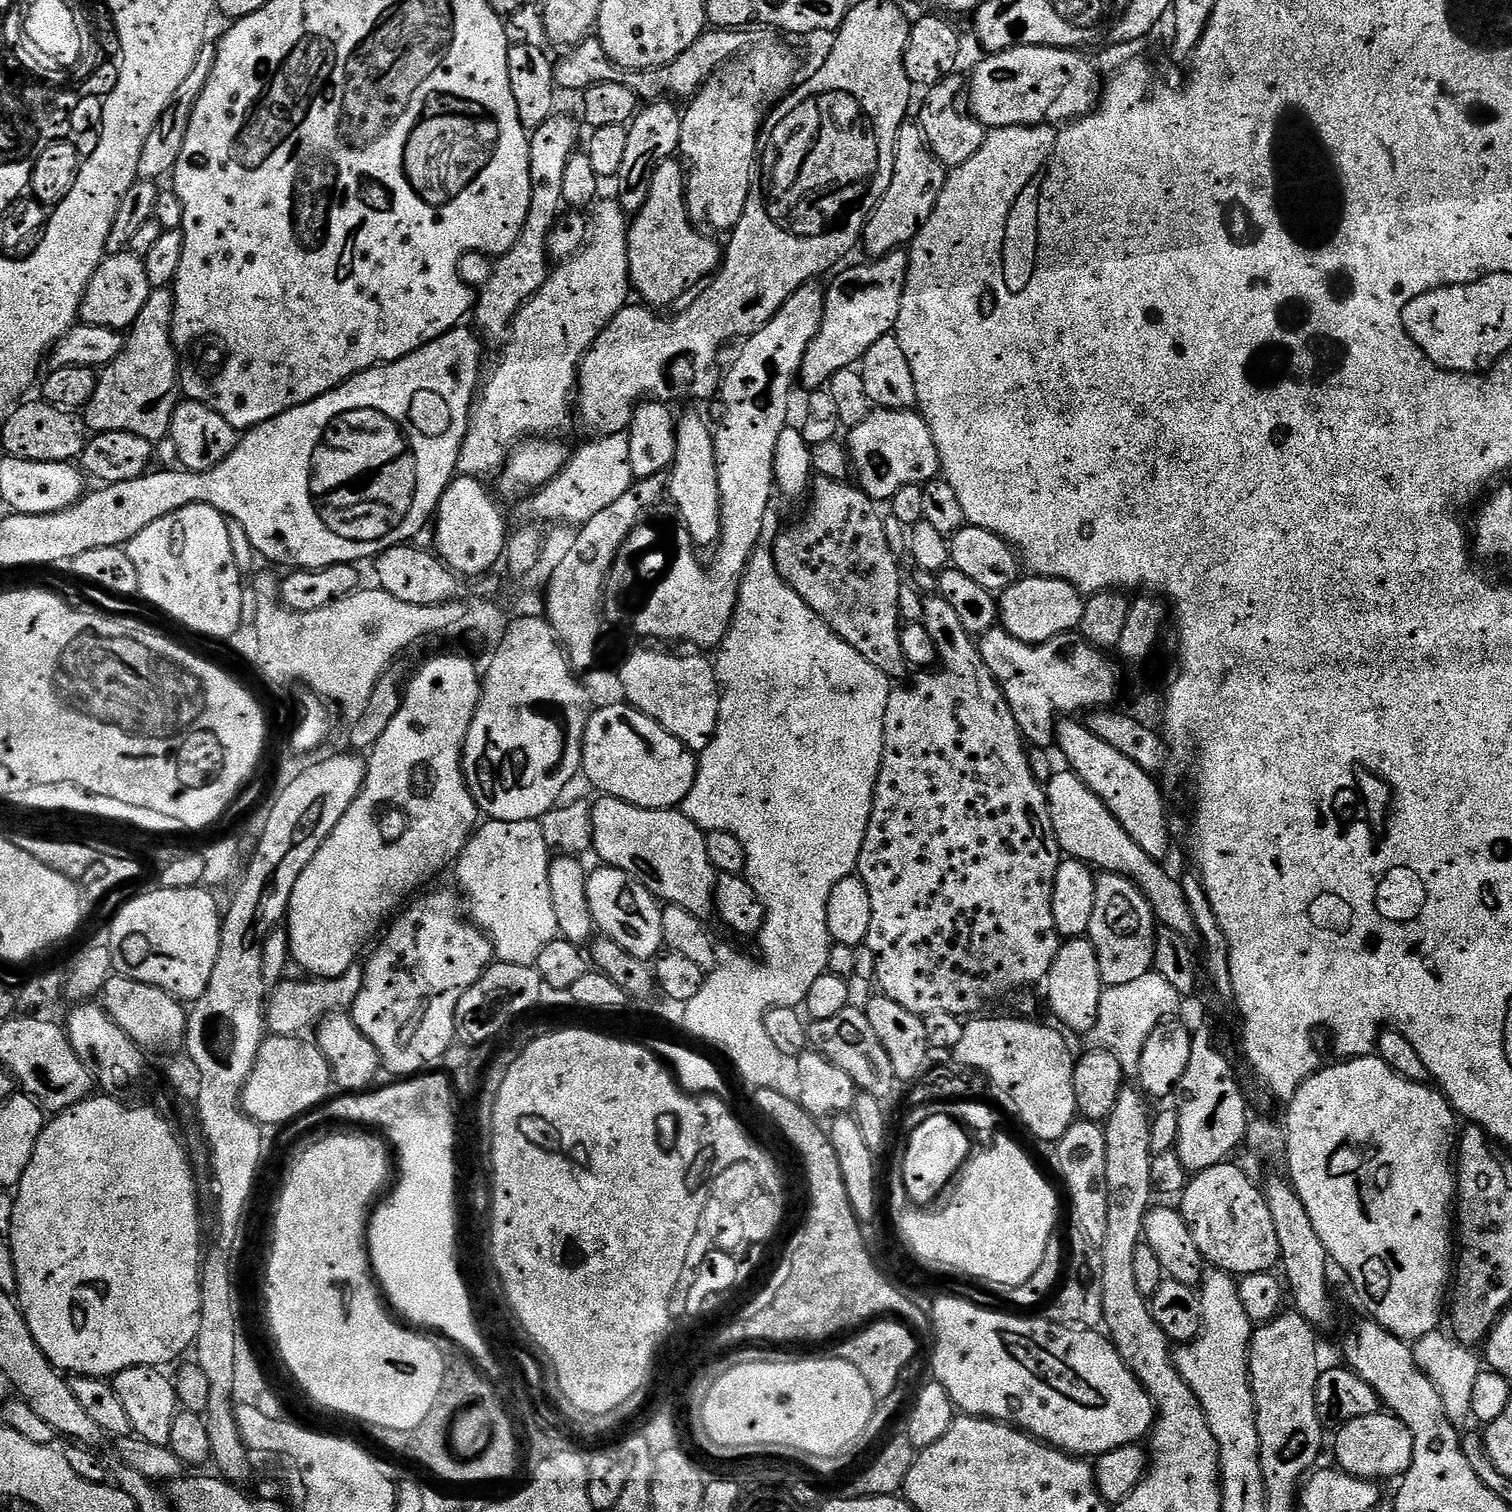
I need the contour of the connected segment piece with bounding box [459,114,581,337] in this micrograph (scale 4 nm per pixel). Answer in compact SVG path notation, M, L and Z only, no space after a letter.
M553 114L542 126L531 133L530 146L530 182L532 197L530 210L524 223L524 229L514 242L509 252L491 260L482 252L467 252L460 260L460 277L464 283L478 290L474 300L475 327L485 337L503 337L509 331L516 318L516 313L527 304L530 297L547 282L550 275L550 253L548 251L548 236L561 219L562 182L566 175L566 162L578 150L576 144L580 140L581 125L568 116Z

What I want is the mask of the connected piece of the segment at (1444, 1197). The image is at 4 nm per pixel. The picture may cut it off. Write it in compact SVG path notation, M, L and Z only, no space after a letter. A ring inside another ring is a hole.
M1379 1055L1358 1056L1345 1059L1340 1064L1321 1067L1303 1086L1287 1101L1288 1150L1286 1169L1291 1185L1296 1189L1302 1200L1306 1213L1314 1224L1314 1230L1322 1240L1322 1245L1328 1251L1328 1259L1348 1275L1360 1304L1367 1315L1375 1323L1384 1327L1387 1332L1394 1334L1399 1340L1415 1342L1426 1334L1437 1331L1441 1327L1440 1311L1446 1308L1446 1289L1450 1284L1450 1269L1454 1260L1454 1240L1448 1235L1454 1232L1453 1208L1456 1198L1456 1173L1454 1171L1454 1149L1458 1144L1458 1127L1456 1128L1457 1113L1448 1102L1443 1092L1428 1084L1415 1084L1402 1078Z

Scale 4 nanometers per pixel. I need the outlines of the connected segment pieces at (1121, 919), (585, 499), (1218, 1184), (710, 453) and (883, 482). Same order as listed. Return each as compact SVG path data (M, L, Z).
M1100 872L1096 877L1094 915L1086 936L1098 954L1100 982L1104 988L1138 982L1154 968L1154 948L1158 921L1148 899L1130 878L1113 872Z
M627 432L592 438L589 444L569 455L563 470L543 488L531 493L528 512L533 521L579 526L590 522L594 514L606 510L610 502L622 498L633 482L630 470L630 442Z
M1232 1163L1210 1166L1210 1170L1195 1173L1179 1197L1179 1211L1190 1226L1190 1234L1194 1234L1194 1242L1198 1242L1198 1250L1213 1269L1236 1278L1272 1272L1279 1265L1280 1250L1268 1200L1261 1185L1256 1185Z
M680 416L676 425L676 453L667 473L669 501L676 503L679 523L690 534L697 549L715 549L720 543L722 514L720 513L720 487L716 461L716 437L713 429L700 416Z
M876 408L866 422L854 426L847 435L846 447L855 483L872 500L890 502L902 486L923 486L941 475L938 446L934 446L930 426L926 426L919 411Z

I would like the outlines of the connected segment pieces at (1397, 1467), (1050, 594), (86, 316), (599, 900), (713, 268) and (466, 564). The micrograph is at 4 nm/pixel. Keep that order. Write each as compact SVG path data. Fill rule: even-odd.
M1381 1410L1366 1414L1366 1418L1345 1420L1335 1429L1336 1460L1339 1471L1359 1480L1392 1480L1403 1477L1414 1458L1414 1438L1397 1416ZM1337 1431L1337 1432L1336 1432Z
M1025 575L998 596L998 620L1018 642L1045 644L1050 638L1075 633L1083 618L1085 597L1073 584L1049 576Z
M125 250L113 256L105 255L104 261L98 266L98 270L94 274L94 278L90 278L88 289L84 291L79 319L83 323L93 324L94 326L106 326L107 328L119 328L121 330L131 329L133 322L138 318L138 314L142 314L142 306L146 306L146 302L153 291L150 278L146 276L146 266L143 259L136 252Z
M600 866L597 869L596 873L593 871L588 876L587 888L590 914L593 916L595 927L603 935L618 942L618 946L622 946L622 950L626 950L634 958L645 962L651 961L664 948L661 901L657 900L650 890L646 890L646 886L642 886L630 874L607 866Z
M673 158L662 162L654 174L654 182L650 182L650 194L646 202L640 207L640 211L631 217L628 226L628 278L635 295L637 292L641 296L637 297L645 305L656 310L667 309L664 308L667 304L674 303L683 292L690 291L692 287L695 289L703 285L719 269L722 263L721 245L716 245L710 237L703 236L696 228L699 227L688 217L686 172L681 161Z
M457 475L452 483L448 485L447 490L442 494L440 504L436 508L434 517L434 528L436 524L436 548L441 560L452 569L453 572L461 577L479 578L485 574L491 573L496 563L500 564L502 557L505 555L505 548L508 545L510 537L510 527L504 521L504 512L496 505L494 497L488 493L488 488L483 479Z

